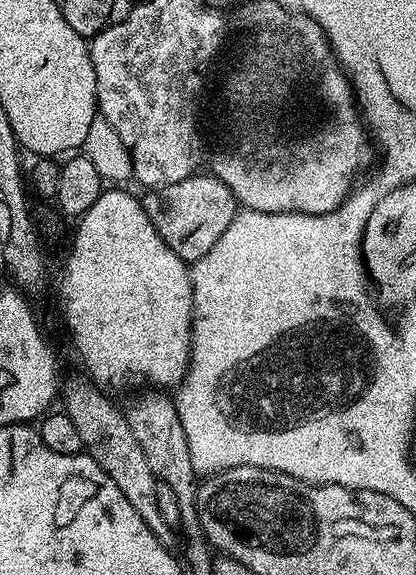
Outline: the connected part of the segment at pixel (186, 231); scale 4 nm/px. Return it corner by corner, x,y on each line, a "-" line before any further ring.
196,174
181,182
173,182
173,186
161,186
148,191
142,197
143,209
149,214
149,222
161,234
165,246
173,250
182,260
194,262
200,260
229,230
229,222
233,222
237,211
235,195
213,174

